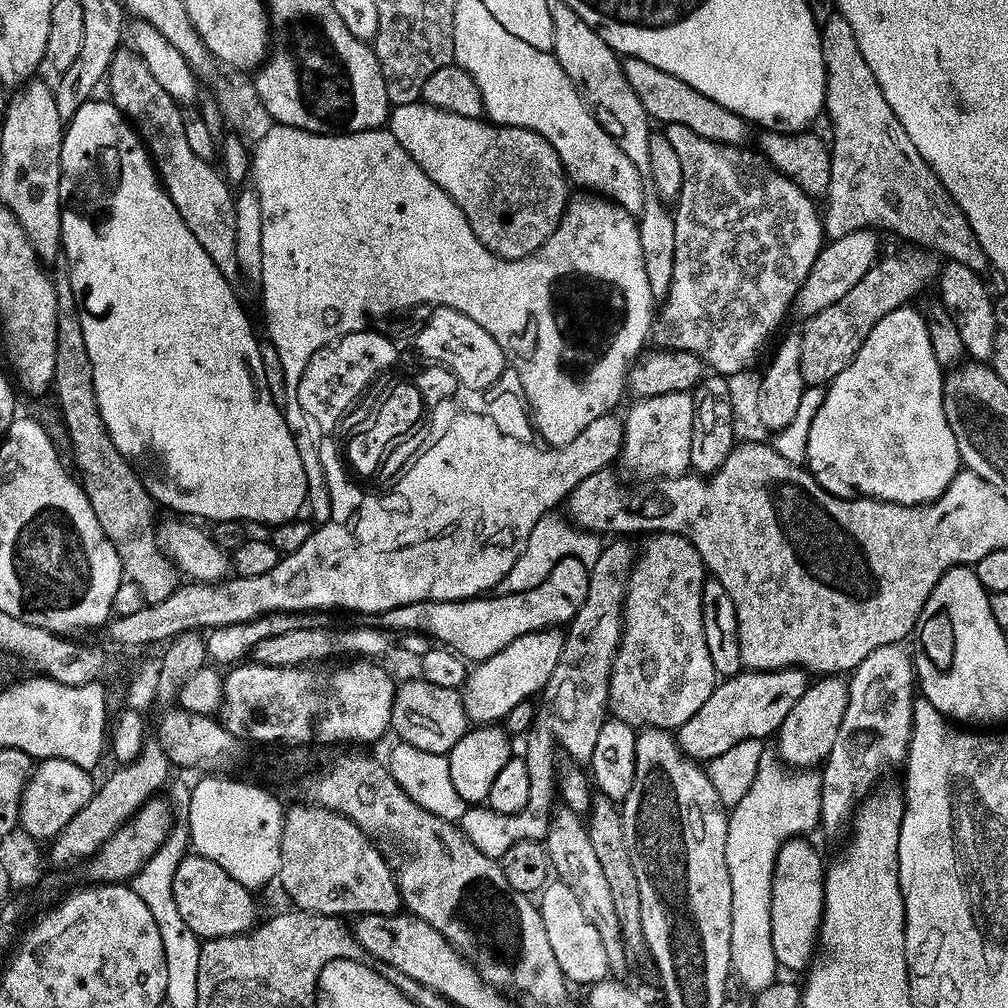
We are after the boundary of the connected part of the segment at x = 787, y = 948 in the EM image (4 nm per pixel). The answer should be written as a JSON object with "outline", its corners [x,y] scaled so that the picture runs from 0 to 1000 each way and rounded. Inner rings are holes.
{"outline":[[[802,831],[784,832],[772,843],[764,883],[764,938],[768,938],[768,950],[775,961],[797,965],[806,954],[806,945],[810,942],[813,927],[813,909],[817,905],[818,864],[819,853],[806,842]]]}

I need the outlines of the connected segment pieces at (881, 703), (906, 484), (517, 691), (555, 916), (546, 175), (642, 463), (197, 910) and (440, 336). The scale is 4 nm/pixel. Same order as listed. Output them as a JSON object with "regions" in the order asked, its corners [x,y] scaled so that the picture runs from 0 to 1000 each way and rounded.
{"regions":[[[[893,639],[873,641],[845,664],[841,675],[839,708],[835,708],[831,732],[827,732],[827,740],[823,740],[823,748],[813,766],[813,820],[817,821],[819,828],[836,830],[843,817],[843,807],[870,781],[869,773],[880,762],[898,757],[905,727],[906,693],[905,652],[902,644]]],[[[905,304],[883,308],[883,312],[879,312],[879,315],[871,318],[867,327],[863,327],[859,339],[855,339],[843,363],[839,363],[839,367],[835,367],[835,371],[831,371],[831,375],[824,377],[816,386],[817,394],[814,395],[813,402],[811,403],[810,410],[807,411],[806,418],[802,421],[802,434],[798,437],[798,452],[802,455],[800,457],[802,467],[809,472],[819,487],[838,494],[850,492],[878,496],[888,500],[924,500],[935,491],[938,482],[942,482],[948,469],[953,467],[950,438],[946,438],[946,427],[942,427],[942,419],[938,419],[938,407],[935,403],[938,370],[927,355],[927,343],[923,343],[923,331],[919,327],[917,315],[916,309],[909,307],[908,310]]],[[[555,622],[539,623],[536,627],[510,633],[510,637],[494,645],[494,649],[469,658],[454,684],[465,715],[472,720],[491,719],[523,690],[539,688],[542,677],[546,677],[546,669],[550,669],[550,661],[554,661],[554,653],[558,653],[559,640],[560,627]]],[[[553,871],[542,876],[535,886],[534,900],[538,907],[538,919],[542,919],[542,931],[550,941],[550,950],[554,953],[560,971],[568,977],[578,978],[604,971],[605,963],[597,932],[576,904],[576,898],[565,879],[560,878]]],[[[420,101],[392,104],[386,110],[383,126],[385,130],[391,133],[391,137],[395,137],[399,149],[403,149],[403,153],[407,153],[407,157],[411,157],[411,161],[415,161],[415,165],[419,165],[422,173],[455,204],[458,212],[462,214],[462,220],[466,222],[466,228],[470,228],[470,236],[474,236],[474,240],[478,240],[478,244],[482,244],[482,248],[486,248],[490,253],[496,254],[500,258],[513,258],[519,254],[524,254],[530,248],[534,248],[543,240],[546,232],[550,232],[550,228],[554,224],[565,197],[565,189],[563,190],[565,180],[560,173],[560,166],[550,149],[550,145],[546,145],[546,141],[542,141],[542,137],[538,137],[528,127],[493,125],[476,117],[450,113]]],[[[666,389],[665,391],[653,391],[649,395],[641,395],[640,397],[632,396],[631,402],[624,407],[623,413],[618,414],[619,419],[619,443],[617,445],[617,457],[623,464],[628,464],[631,468],[651,468],[647,470],[658,470],[659,472],[674,472],[682,469],[685,464],[685,431],[688,423],[688,403],[690,400],[687,397],[686,392],[681,389]]],[[[184,847],[177,861],[173,863],[173,873],[171,875],[171,886],[173,895],[177,895],[177,907],[181,907],[181,915],[199,934],[215,933],[221,929],[240,929],[243,925],[249,925],[256,916],[254,910],[254,897],[250,894],[251,886],[240,875],[232,875],[216,855],[208,855],[208,851],[197,847]]],[[[434,305],[431,315],[427,315],[427,323],[415,337],[419,349],[425,349],[430,359],[452,361],[456,373],[460,373],[460,377],[472,377],[472,381],[480,381],[480,377],[495,378],[500,365],[502,369],[505,364],[498,343],[490,339],[490,331],[486,331],[481,322],[470,319],[470,315],[462,315],[462,312],[449,306]]]]}

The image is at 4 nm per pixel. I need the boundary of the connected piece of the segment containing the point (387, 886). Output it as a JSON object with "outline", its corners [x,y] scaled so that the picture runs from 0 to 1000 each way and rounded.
{"outline":[[[297,796],[282,808],[278,836],[276,877],[300,905],[314,905],[320,909],[353,911],[356,909],[391,909],[398,904],[397,881],[393,878],[390,858],[381,854],[368,829],[364,829],[347,812],[316,802],[314,798]]]}

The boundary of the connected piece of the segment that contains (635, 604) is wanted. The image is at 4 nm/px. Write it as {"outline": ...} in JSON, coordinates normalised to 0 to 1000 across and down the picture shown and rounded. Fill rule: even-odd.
{"outline":[[[653,528],[644,531],[640,536],[643,537],[639,541],[634,541],[633,551],[627,561],[627,568],[623,571],[623,584],[619,590],[619,627],[615,630],[615,640],[607,658],[607,668],[603,678],[603,701],[610,713],[626,718],[632,724],[640,722],[674,724],[681,716],[681,712],[686,712],[696,701],[696,696],[704,692],[712,678],[708,657],[704,657],[704,645],[700,645],[700,629],[696,629],[696,581],[700,574],[700,564],[690,543],[679,532]]]}

